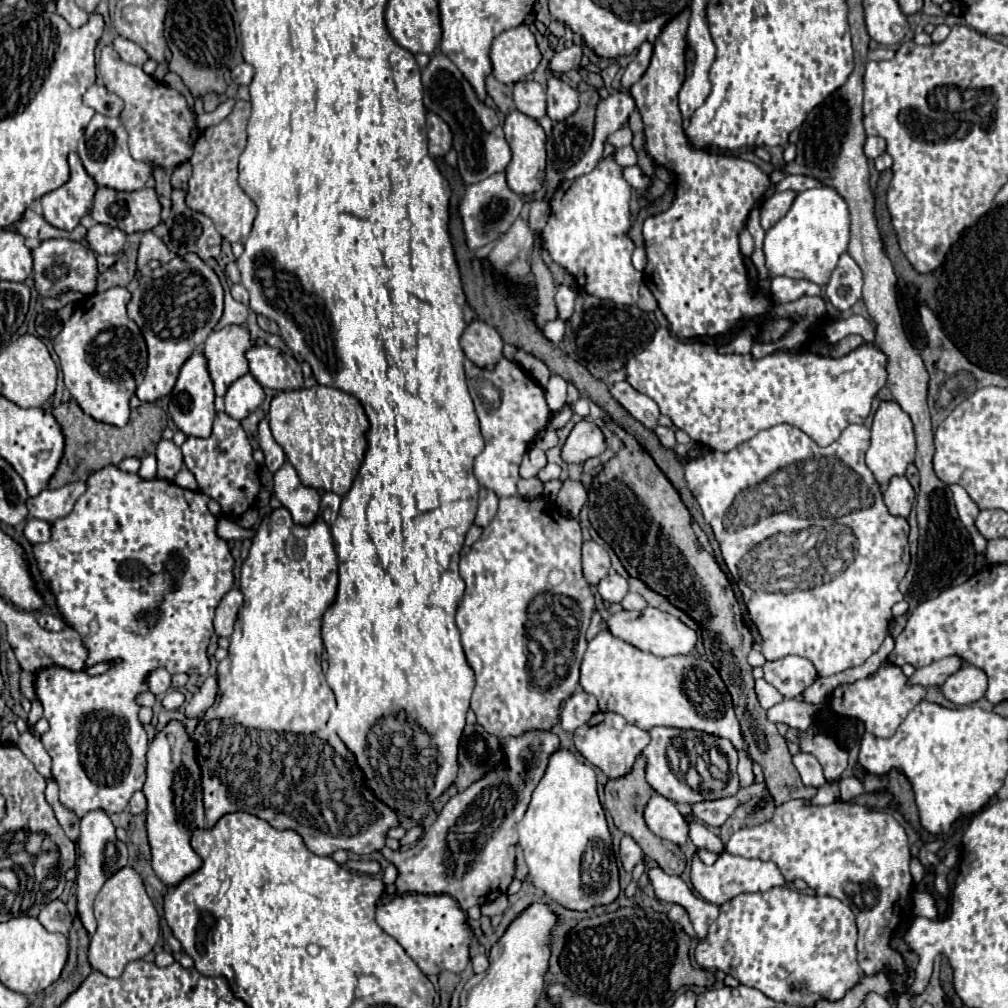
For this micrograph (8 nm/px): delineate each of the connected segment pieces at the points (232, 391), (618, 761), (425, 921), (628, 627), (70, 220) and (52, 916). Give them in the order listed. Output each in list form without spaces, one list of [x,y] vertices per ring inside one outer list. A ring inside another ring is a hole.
[[[244,374],[228,388],[224,400],[226,400],[226,414],[232,416],[234,420],[242,420],[262,404],[264,390],[254,380],[252,374]]]
[[[598,712],[592,716],[592,720],[580,728],[574,730],[574,744],[578,752],[594,766],[598,766],[608,778],[620,778],[626,776],[636,762],[636,758],[642,754],[642,750],[648,746],[648,732],[640,730],[632,724],[628,724],[620,714],[616,712]]]
[[[408,893],[398,896],[390,904],[378,906],[376,922],[386,934],[398,940],[426,976],[440,974],[442,970],[460,974],[470,960],[468,950],[472,932],[466,922],[466,914],[458,908],[456,900],[446,894]]]
[[[646,606],[644,610],[634,610],[634,612],[620,610],[614,616],[610,616],[606,626],[614,636],[630,642],[632,646],[636,646],[644,652],[656,654],[656,656],[680,656],[680,654],[696,652],[698,634],[692,628],[688,628],[684,622],[680,622],[676,616],[662,612],[658,608],[652,608],[652,606]]]
[[[76,152],[68,156],[68,162],[70,180],[40,198],[44,220],[62,230],[74,230],[78,226],[80,218],[90,212],[96,192],[96,182],[86,174]]]
[[[52,900],[50,904],[46,904],[40,914],[38,914],[38,922],[48,930],[48,932],[60,932],[60,934],[68,934],[72,928],[72,914],[66,908],[66,904],[62,900]]]

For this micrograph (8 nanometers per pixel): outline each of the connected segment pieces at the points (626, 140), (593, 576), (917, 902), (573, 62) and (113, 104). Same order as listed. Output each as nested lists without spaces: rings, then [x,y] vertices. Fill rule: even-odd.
[[[628,126],[616,130],[614,134],[608,136],[608,142],[612,142],[616,148],[622,148],[622,146],[630,146],[632,144],[632,130]]]
[[[594,540],[582,544],[582,570],[590,584],[598,584],[610,570],[608,552]]]
[[[914,892],[914,914],[934,920],[938,916],[938,910],[934,906],[934,898],[926,892]]]
[[[572,44],[570,48],[564,48],[560,52],[554,54],[552,62],[550,62],[550,68],[552,72],[568,72],[568,70],[574,70],[580,66],[580,58],[582,58],[582,48],[578,44]]]
[[[94,84],[92,88],[86,90],[84,104],[88,104],[90,108],[94,108],[102,116],[120,116],[122,108],[124,108],[124,102],[120,100],[120,96],[108,92],[100,84]]]

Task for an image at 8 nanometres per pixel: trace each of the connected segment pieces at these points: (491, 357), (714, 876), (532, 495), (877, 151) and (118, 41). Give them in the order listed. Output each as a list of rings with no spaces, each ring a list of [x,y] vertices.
[[[472,320],[466,326],[460,346],[466,352],[466,358],[470,358],[480,368],[492,368],[502,356],[500,334],[482,320]]]
[[[724,852],[722,856],[718,856],[718,860],[712,866],[704,866],[698,858],[698,854],[692,860],[692,886],[696,888],[696,892],[712,902],[712,904],[724,904],[728,900],[732,900],[734,896],[742,894],[742,892],[766,892],[774,886],[784,886],[786,880],[780,874],[780,870],[776,868],[776,864],[772,862],[764,862],[764,860],[748,860],[742,856],[732,856],[728,852]]]
[[[528,478],[528,480],[518,480],[518,496],[524,496],[526,500],[536,500],[542,496],[544,484],[538,478]]]
[[[870,136],[870,138],[866,140],[866,144],[864,144],[864,154],[874,160],[874,158],[878,158],[882,152],[886,152],[886,142],[884,142],[882,138],[878,138],[878,136]]]
[[[116,36],[116,38],[112,40],[112,44],[114,44],[116,52],[120,54],[120,58],[122,58],[122,60],[126,60],[126,62],[130,62],[130,64],[142,66],[142,64],[148,60],[146,50],[144,50],[144,48],[140,48],[140,46],[138,46],[136,42],[132,42],[132,40],[126,40],[126,38]]]

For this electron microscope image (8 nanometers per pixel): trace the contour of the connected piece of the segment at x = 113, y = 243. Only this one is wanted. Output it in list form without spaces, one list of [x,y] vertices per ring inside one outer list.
[[[96,224],[86,234],[88,246],[98,254],[118,254],[126,244],[126,234],[120,228],[112,228],[106,224]]]

